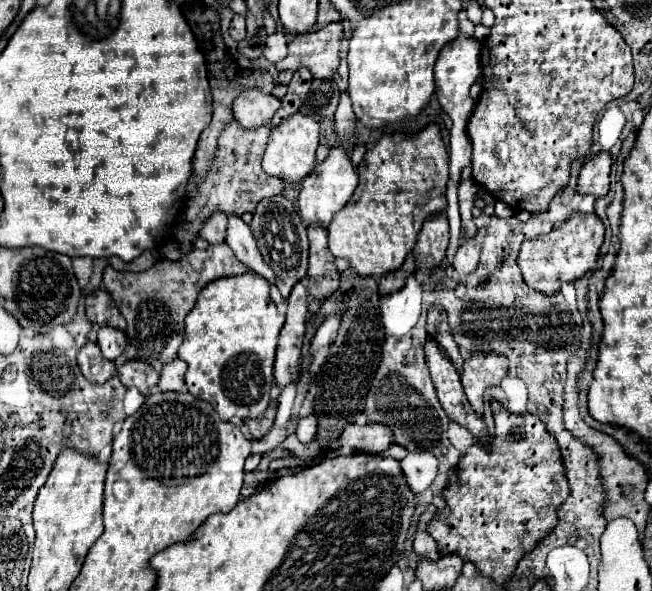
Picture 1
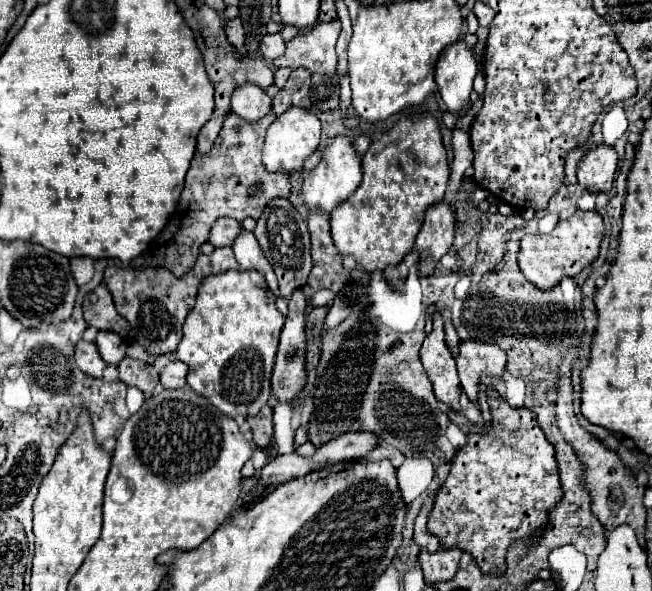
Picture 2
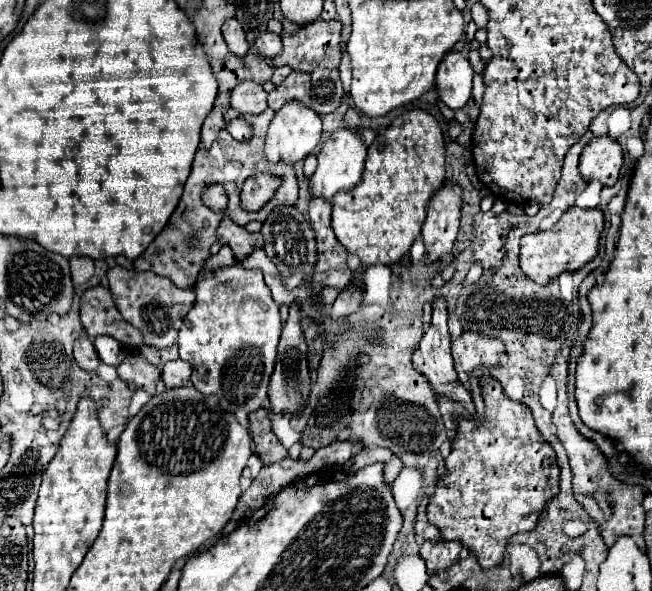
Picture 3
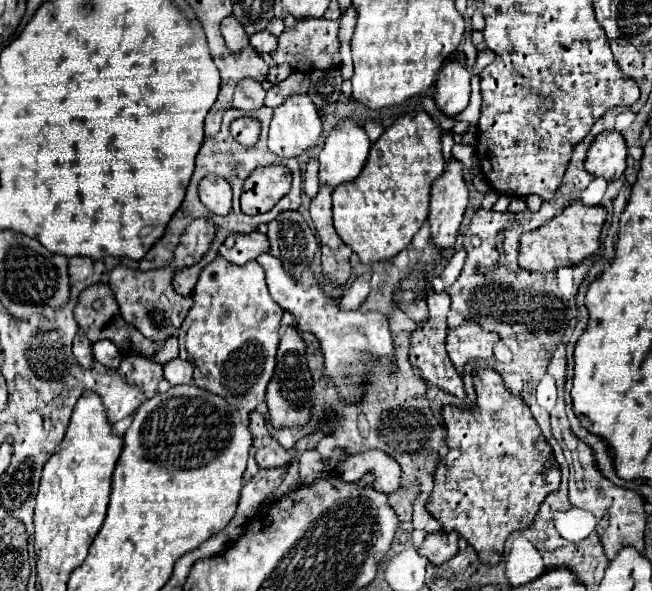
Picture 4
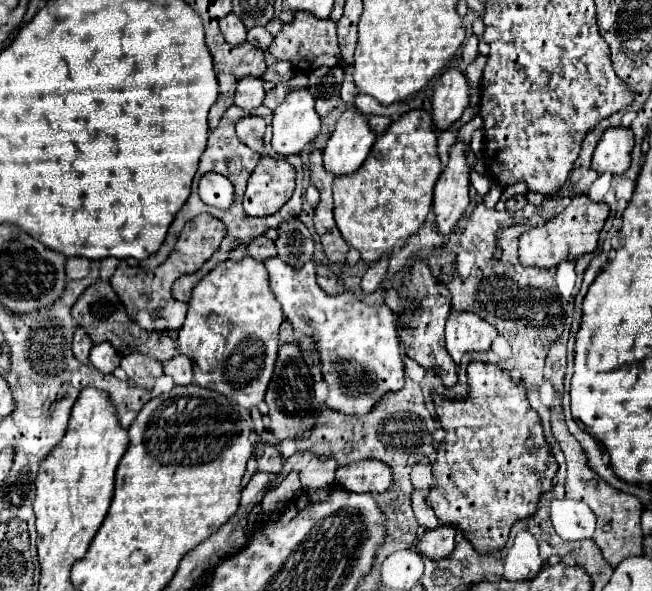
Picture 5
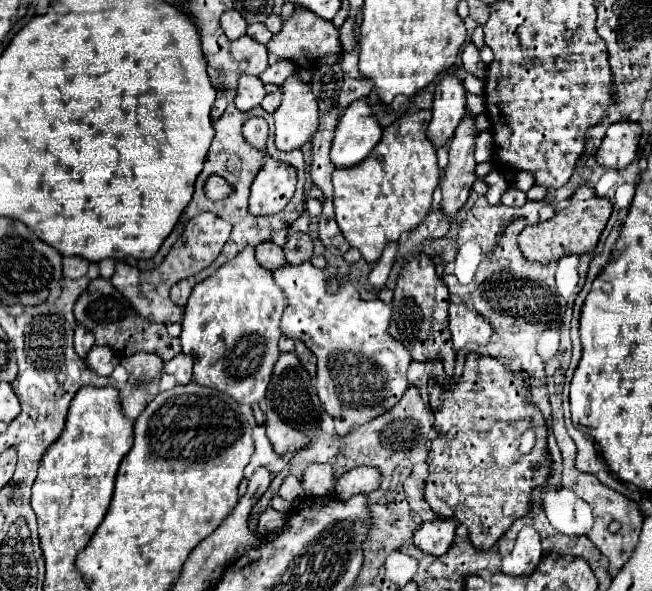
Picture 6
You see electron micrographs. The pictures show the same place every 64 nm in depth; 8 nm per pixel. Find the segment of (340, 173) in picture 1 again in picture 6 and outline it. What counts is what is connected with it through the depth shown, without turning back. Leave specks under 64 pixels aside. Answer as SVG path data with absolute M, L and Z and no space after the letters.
M362 98L352 102L342 114L334 132L330 148L332 164L336 168L354 168L370 154L380 136L382 130L370 106Z

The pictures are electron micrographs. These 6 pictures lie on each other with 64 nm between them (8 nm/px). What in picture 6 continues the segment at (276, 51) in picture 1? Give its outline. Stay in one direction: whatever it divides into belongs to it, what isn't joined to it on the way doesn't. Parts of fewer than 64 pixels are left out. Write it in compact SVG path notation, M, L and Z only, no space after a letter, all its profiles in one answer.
M252 24L252 26L248 26L248 32L246 34L250 38L254 38L256 42L260 42L260 44L268 44L270 38L272 38L272 34L268 32L268 28L264 24Z

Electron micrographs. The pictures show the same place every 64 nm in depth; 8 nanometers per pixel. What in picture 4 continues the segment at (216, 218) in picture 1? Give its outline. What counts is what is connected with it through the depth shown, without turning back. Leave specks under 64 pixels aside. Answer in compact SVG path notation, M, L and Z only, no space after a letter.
M250 232L250 234L236 234L236 242L226 252L226 258L234 264L246 264L248 260L254 260L262 252L268 252L268 238L262 232Z

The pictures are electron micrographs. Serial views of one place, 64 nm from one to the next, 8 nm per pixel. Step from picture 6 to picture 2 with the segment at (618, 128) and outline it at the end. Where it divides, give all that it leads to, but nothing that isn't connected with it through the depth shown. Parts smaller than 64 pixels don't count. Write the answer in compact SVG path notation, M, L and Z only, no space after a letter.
M602 144L596 150L590 150L578 164L578 184L584 190L608 192L614 182L616 162L618 154L614 152L614 148Z

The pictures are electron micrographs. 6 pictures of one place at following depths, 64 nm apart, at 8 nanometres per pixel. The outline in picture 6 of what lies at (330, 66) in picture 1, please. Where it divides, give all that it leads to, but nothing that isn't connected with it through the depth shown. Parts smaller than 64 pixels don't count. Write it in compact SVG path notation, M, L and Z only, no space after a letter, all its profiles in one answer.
M296 8L294 14L288 20L284 20L282 30L276 36L272 36L272 40L268 42L266 48L270 54L276 54L278 58L292 60L298 68L314 68L321 64L333 65L342 55L340 53L342 46L340 46L336 26L328 20L318 18L314 12L304 10L304 8Z

